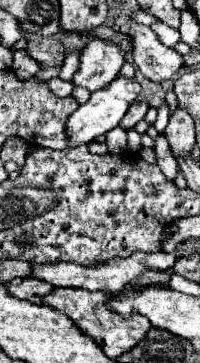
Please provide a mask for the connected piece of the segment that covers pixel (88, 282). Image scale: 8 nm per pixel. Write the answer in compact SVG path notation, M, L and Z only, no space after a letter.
M137 252L131 254L129 258L113 258L113 262L105 262L105 266L91 266L83 268L77 264L41 264L41 266L31 266L31 278L49 282L51 286L71 286L71 288L89 288L89 290L109 290L109 292L121 292L127 288L127 284L133 278L139 278L147 268L149 270L169 270L173 268L173 260L179 258L179 252L157 252L157 254L145 254Z

